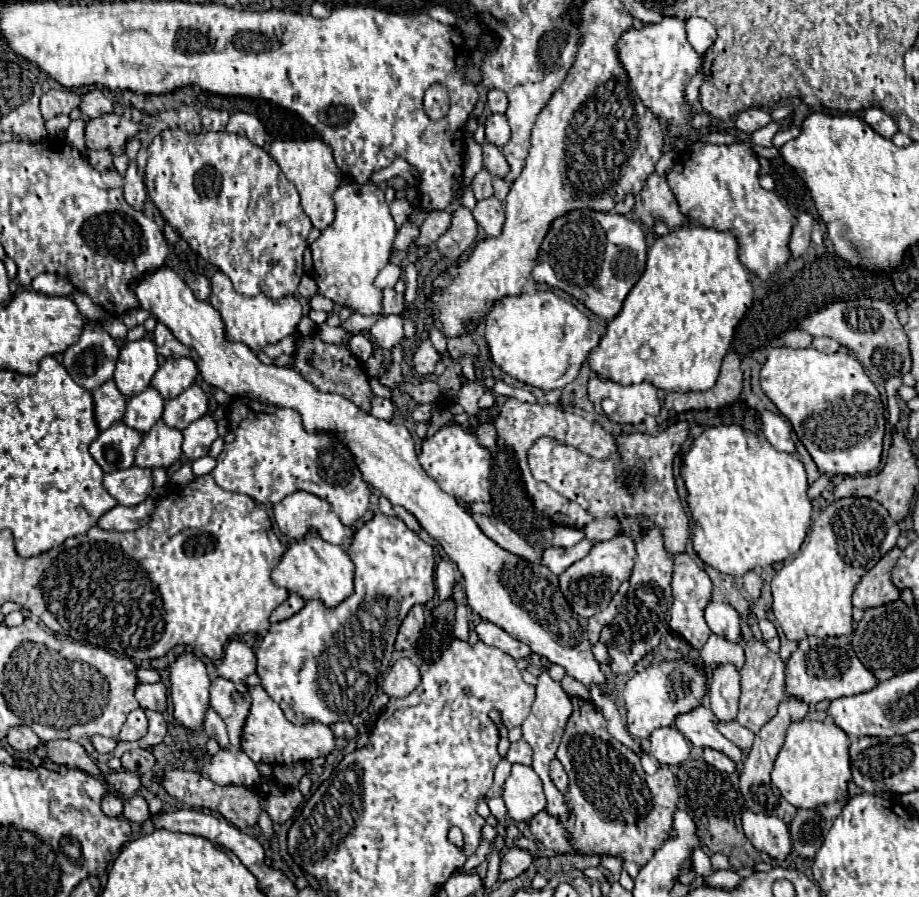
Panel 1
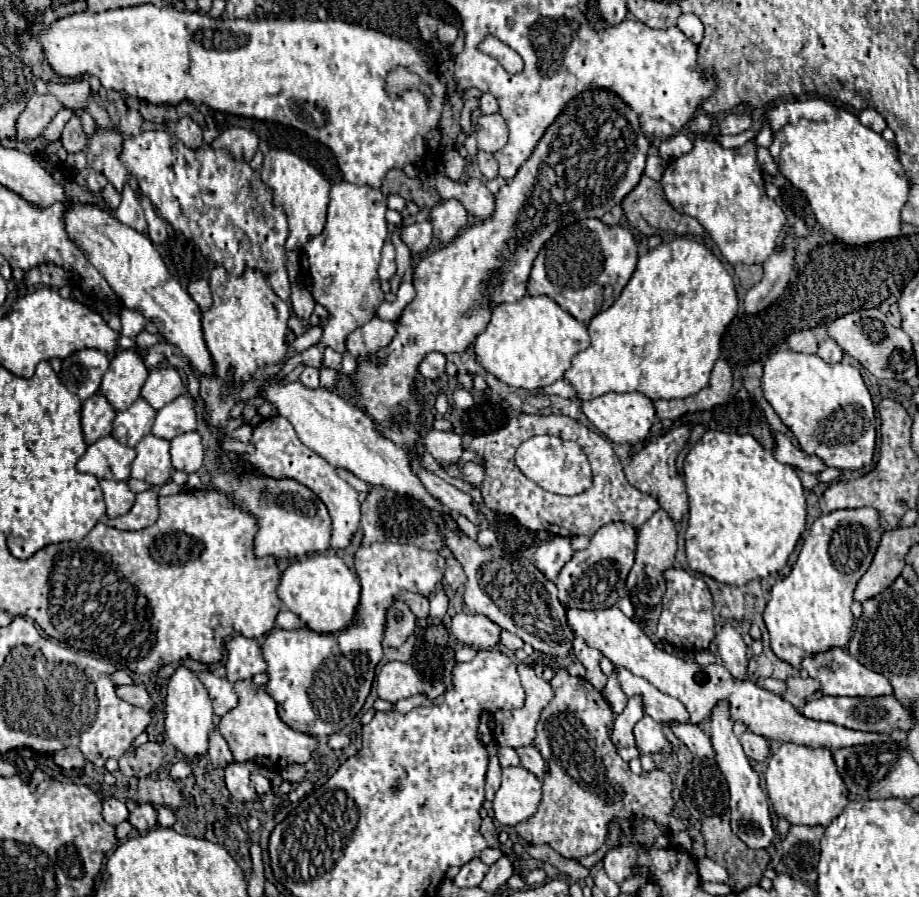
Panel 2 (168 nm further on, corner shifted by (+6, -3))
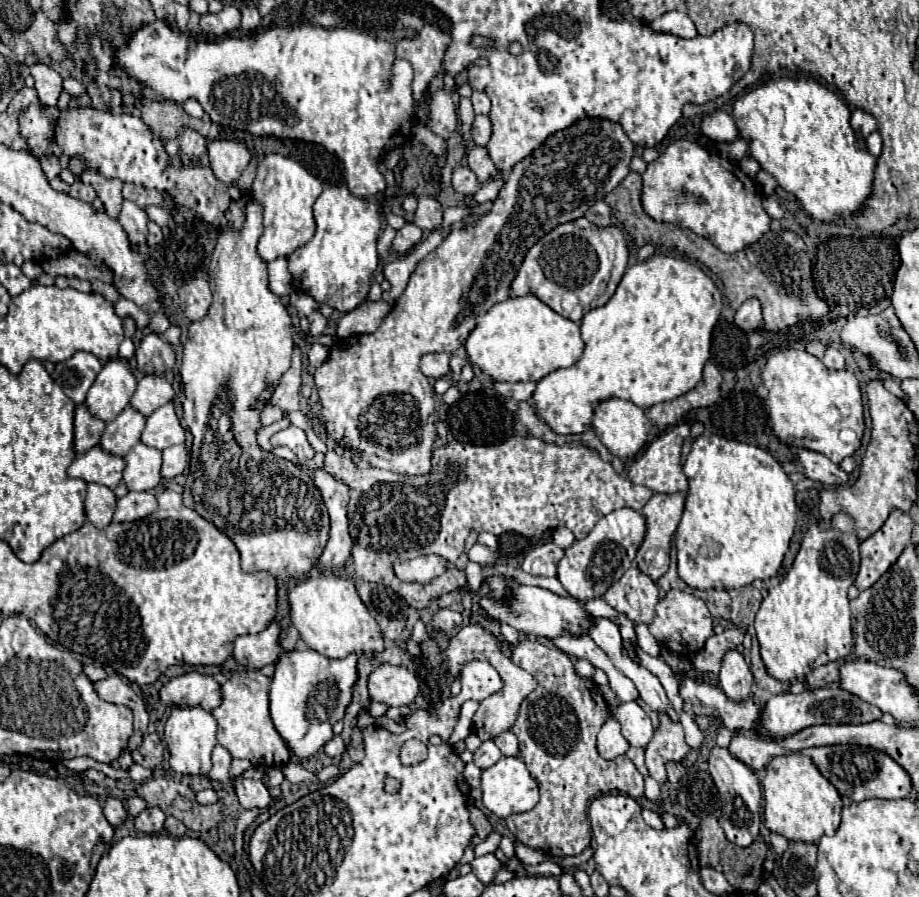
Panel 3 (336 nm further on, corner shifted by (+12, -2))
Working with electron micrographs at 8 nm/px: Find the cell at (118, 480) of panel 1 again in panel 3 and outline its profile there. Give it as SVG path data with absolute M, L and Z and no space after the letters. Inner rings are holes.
M90 483L86 489L86 499L84 499L84 513L86 519L96 527L104 529L114 515L116 507L116 495L98 483Z

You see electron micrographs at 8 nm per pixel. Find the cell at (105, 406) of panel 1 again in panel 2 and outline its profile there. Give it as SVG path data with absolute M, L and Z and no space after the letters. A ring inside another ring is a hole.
M100 392L90 396L82 404L82 432L88 444L92 440L98 440L100 436L108 436L112 432L112 420L116 416L116 410L112 404L102 396Z

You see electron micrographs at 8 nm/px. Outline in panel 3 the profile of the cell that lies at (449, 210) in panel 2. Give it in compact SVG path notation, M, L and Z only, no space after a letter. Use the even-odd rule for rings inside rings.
M420 195L418 209L414 213L414 223L424 231L432 231L440 227L442 225L442 205L430 195Z

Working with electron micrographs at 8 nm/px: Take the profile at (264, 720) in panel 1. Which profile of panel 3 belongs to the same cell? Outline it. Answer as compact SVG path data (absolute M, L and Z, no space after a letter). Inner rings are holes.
M240 669L232 673L228 681L222 683L222 703L212 709L212 715L218 721L218 743L234 759L248 759L254 767L260 769L282 767L292 757L284 739L272 725L268 711L268 687L270 677L264 677L260 671Z

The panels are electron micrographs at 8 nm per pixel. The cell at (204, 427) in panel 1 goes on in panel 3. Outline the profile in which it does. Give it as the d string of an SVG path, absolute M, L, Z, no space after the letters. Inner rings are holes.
M174 445L168 447L166 451L162 451L162 477L164 479L174 479L176 475L184 473L184 469L188 467L188 453L184 445Z

